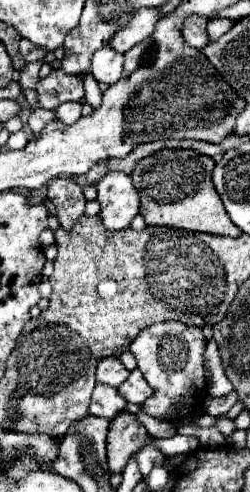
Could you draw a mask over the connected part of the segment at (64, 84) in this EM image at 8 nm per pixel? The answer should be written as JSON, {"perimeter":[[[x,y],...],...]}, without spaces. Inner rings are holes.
{"perimeter":[[[52,69],[46,79],[36,85],[40,105],[46,109],[56,109],[64,101],[80,101],[84,97],[82,79],[62,73],[62,69]]]}

